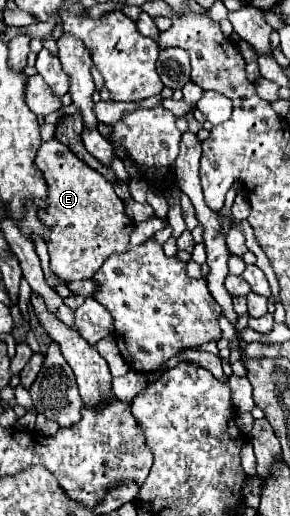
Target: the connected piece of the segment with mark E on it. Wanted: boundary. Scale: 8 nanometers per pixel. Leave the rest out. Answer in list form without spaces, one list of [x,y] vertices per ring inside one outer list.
[[[59,140],[43,142],[37,152],[35,168],[41,170],[47,184],[47,200],[37,200],[37,216],[49,230],[45,236],[51,270],[63,282],[89,280],[103,262],[121,250],[127,250],[133,220],[127,218],[124,203],[111,183],[82,162]]]

